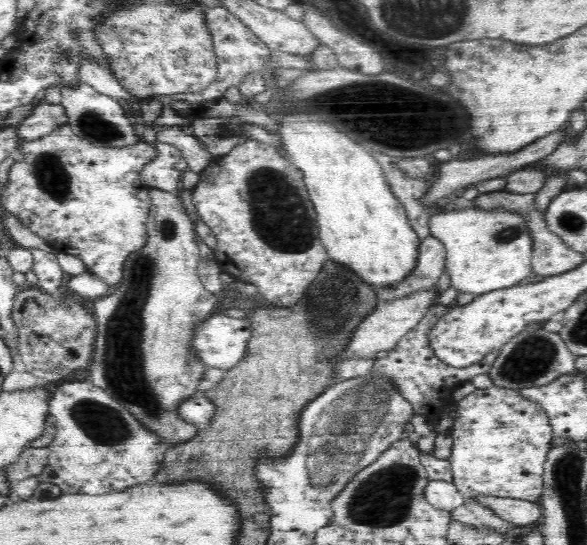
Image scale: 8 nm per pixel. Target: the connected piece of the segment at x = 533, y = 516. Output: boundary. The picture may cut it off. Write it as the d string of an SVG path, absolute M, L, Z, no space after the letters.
M487 494L475 495L474 499L513 525L534 526L541 523L541 508L539 508L536 502L519 500L518 498L501 498Z

